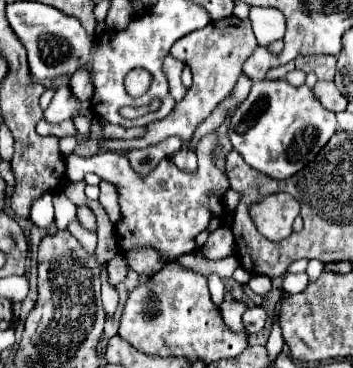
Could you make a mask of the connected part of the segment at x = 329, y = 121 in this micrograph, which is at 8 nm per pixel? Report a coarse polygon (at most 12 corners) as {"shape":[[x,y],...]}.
{"shape":[[253,83],[233,149],[287,179],[337,131],[307,85]]}

